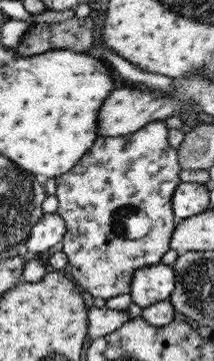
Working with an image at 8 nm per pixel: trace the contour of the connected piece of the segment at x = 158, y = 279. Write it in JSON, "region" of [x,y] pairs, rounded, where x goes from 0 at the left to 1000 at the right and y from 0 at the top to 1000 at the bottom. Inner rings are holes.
{"region":[[[720,731],[617,756],[603,817],[621,842],[668,853],[780,831],[813,789],[818,765],[794,734]]]}

